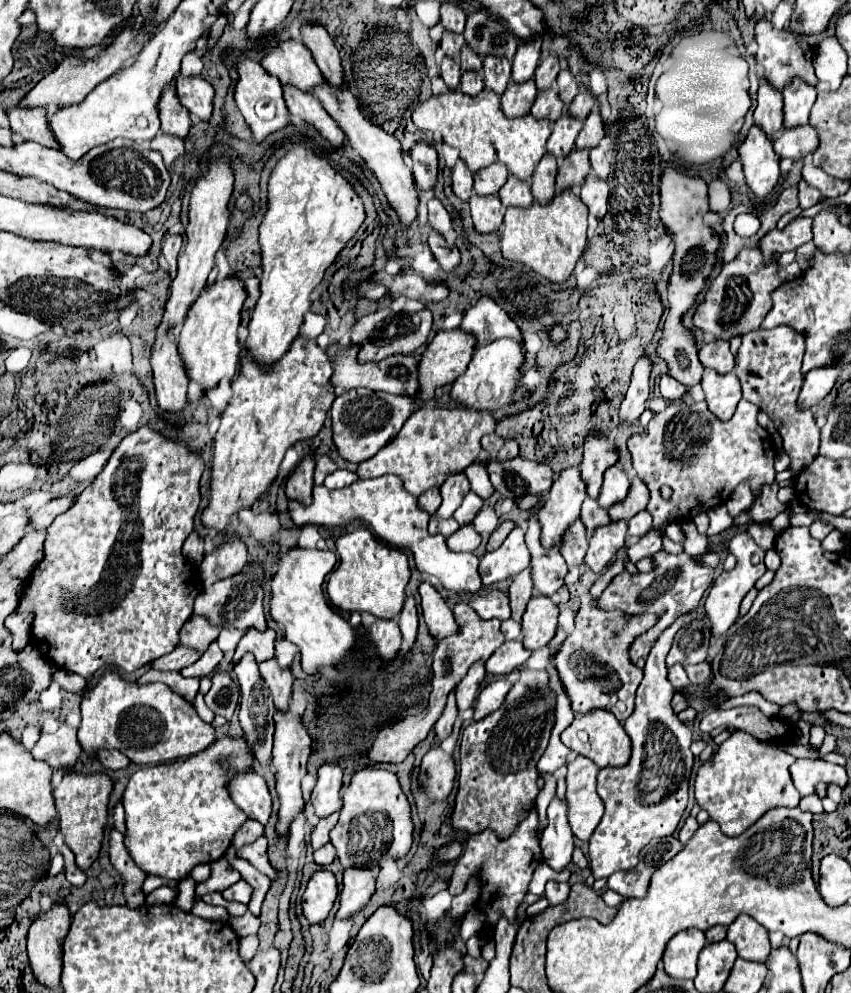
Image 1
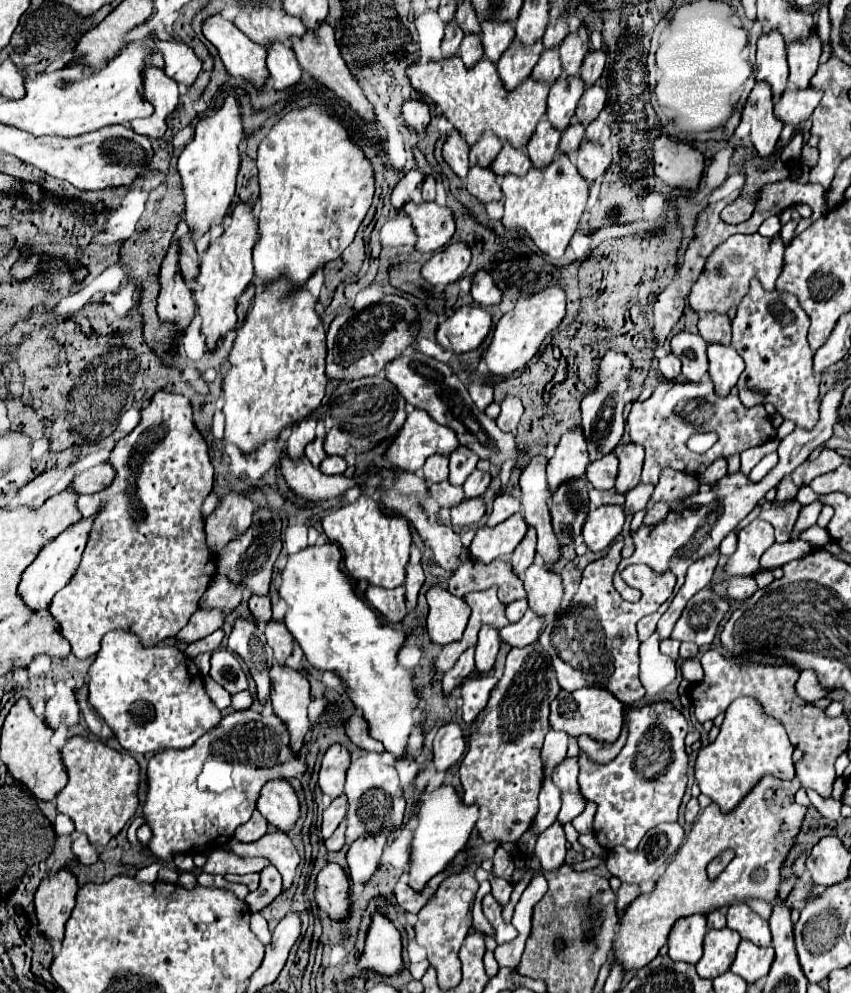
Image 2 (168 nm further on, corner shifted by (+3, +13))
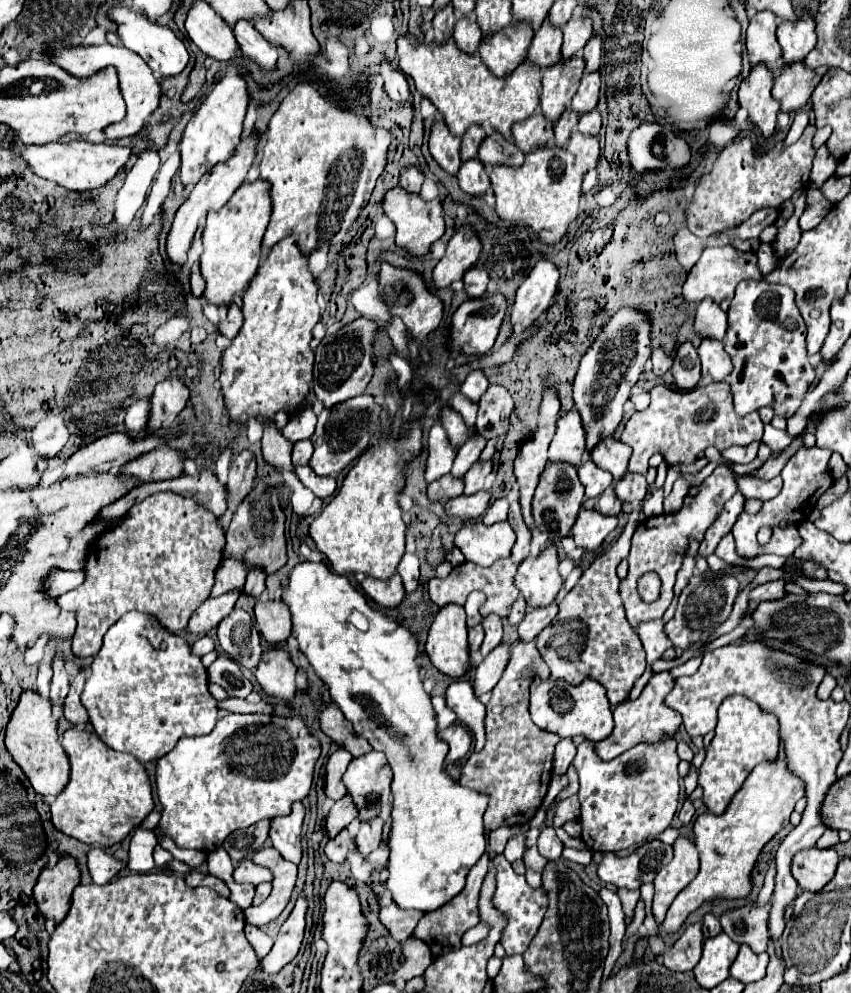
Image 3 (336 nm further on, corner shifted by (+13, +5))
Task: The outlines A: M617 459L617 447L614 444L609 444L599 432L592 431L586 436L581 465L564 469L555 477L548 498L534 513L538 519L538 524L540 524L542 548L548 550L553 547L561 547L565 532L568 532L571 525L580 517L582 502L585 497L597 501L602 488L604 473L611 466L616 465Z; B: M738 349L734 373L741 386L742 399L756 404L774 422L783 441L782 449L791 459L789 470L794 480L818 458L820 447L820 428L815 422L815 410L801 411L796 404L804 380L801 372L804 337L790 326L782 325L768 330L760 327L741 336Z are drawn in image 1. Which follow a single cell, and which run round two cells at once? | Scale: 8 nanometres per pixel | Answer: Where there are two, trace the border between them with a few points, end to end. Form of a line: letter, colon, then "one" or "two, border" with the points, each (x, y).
A: two, border (578, 467), (582, 482), (586, 496)
B: one

